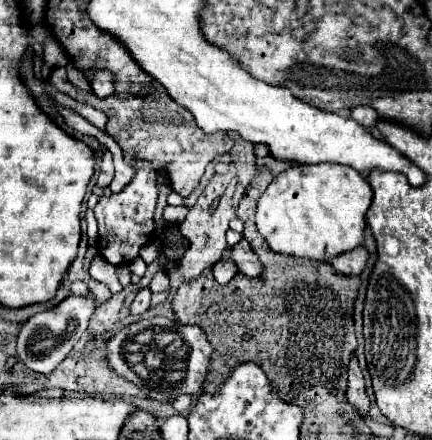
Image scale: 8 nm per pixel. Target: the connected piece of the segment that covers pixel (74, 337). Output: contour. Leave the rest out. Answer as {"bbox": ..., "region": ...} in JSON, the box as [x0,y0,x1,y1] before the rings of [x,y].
{"bbox":[18,293,96,373],"region":[[[94,293],[88,295],[68,295],[66,299],[62,299],[58,305],[54,305],[48,311],[36,313],[34,317],[30,317],[18,335],[18,357],[20,361],[38,373],[52,373],[52,369],[56,369],[70,353],[70,349],[80,341],[82,333],[88,327],[88,319],[94,313],[96,307],[96,299]]]}

